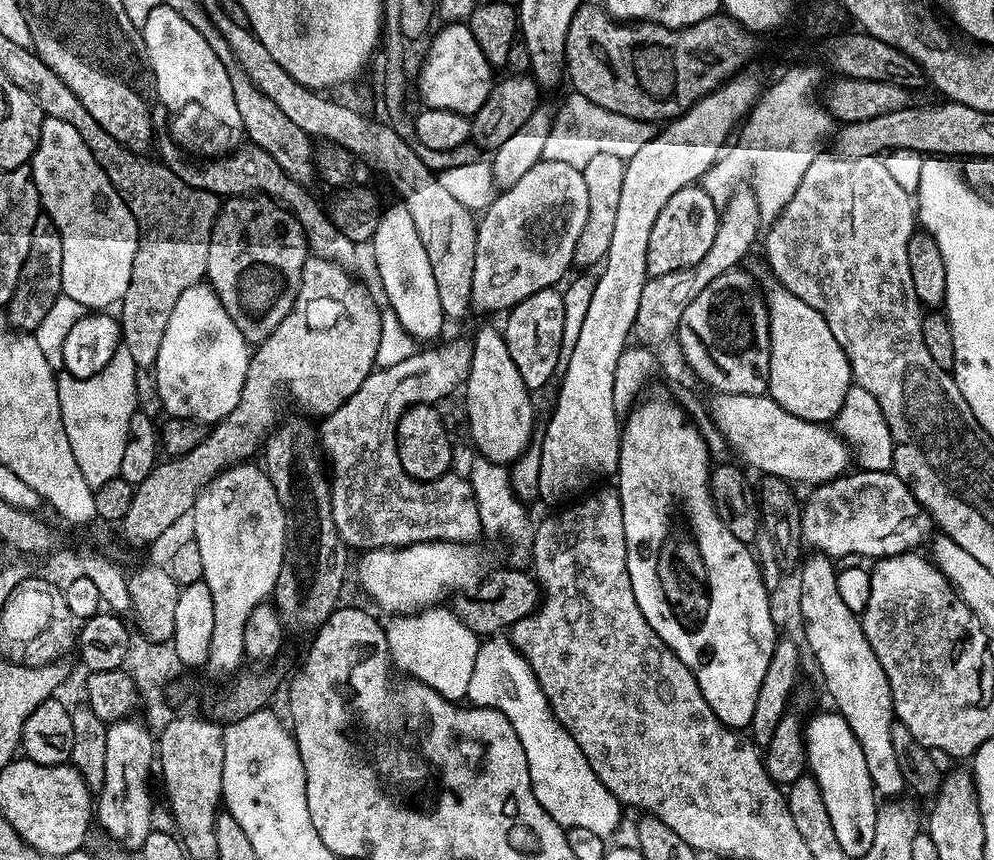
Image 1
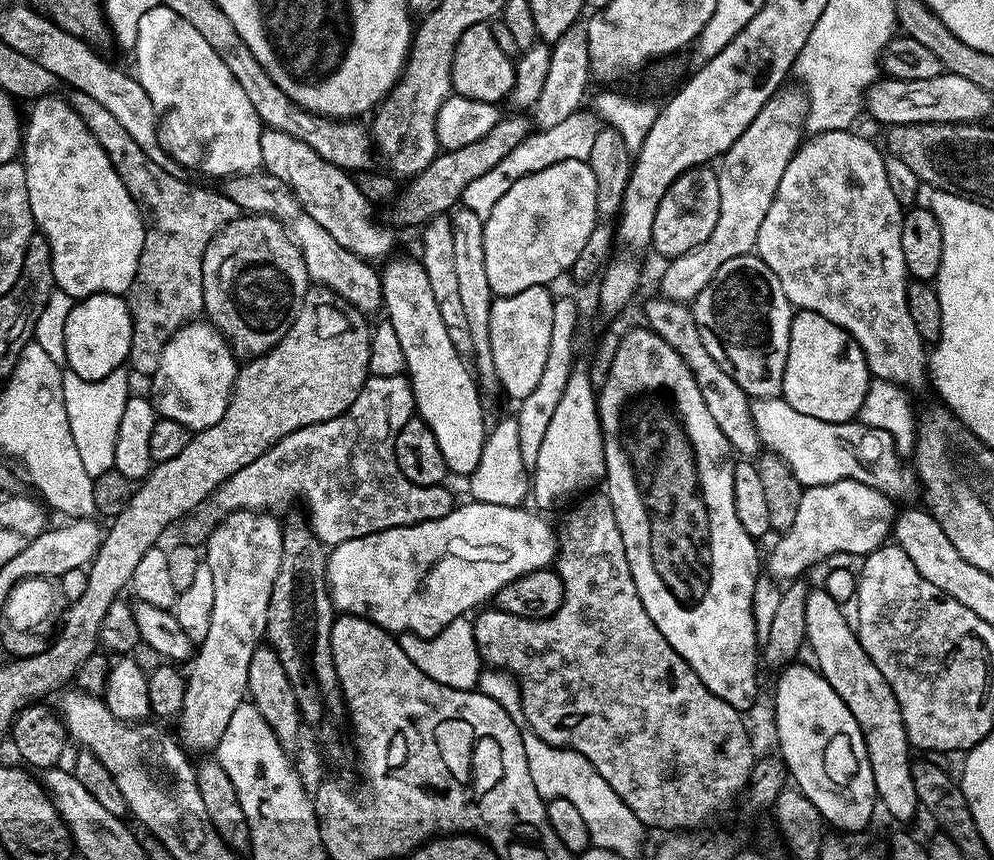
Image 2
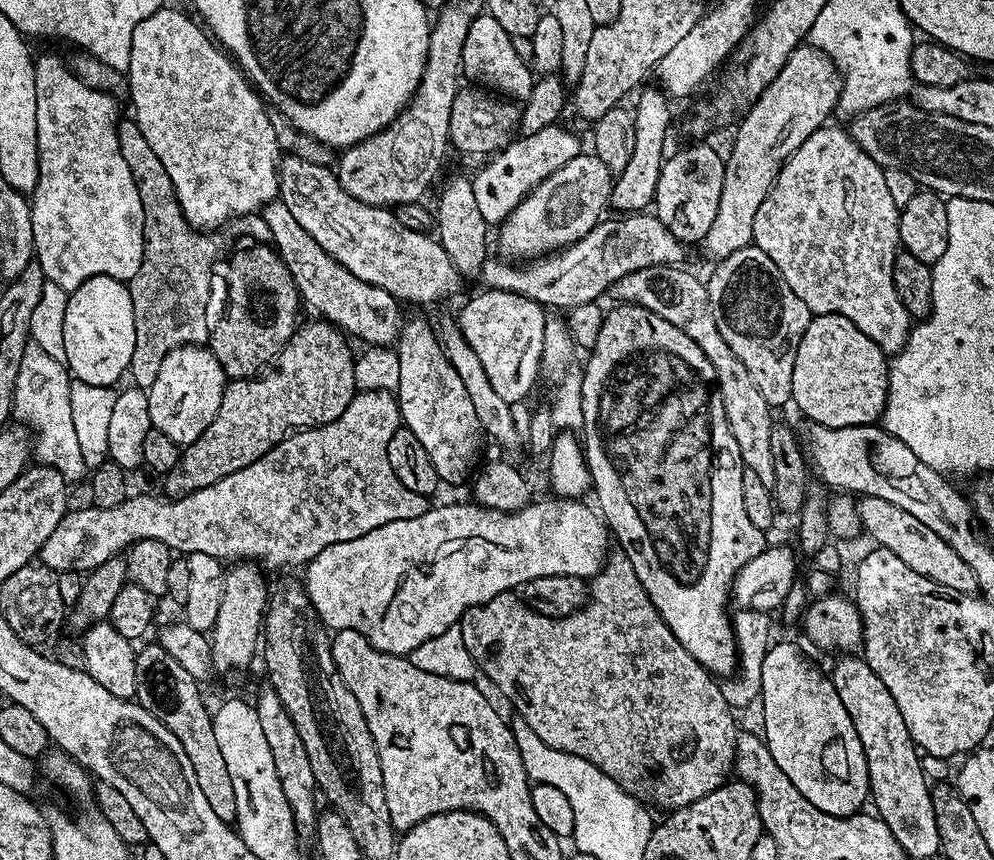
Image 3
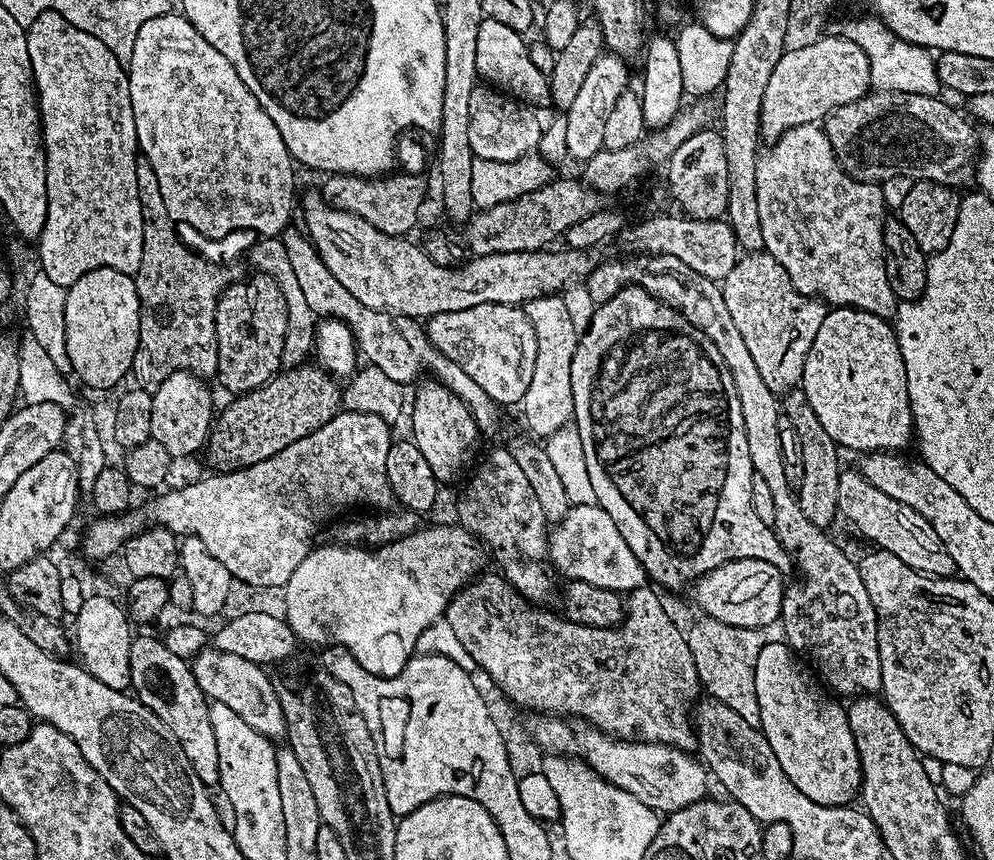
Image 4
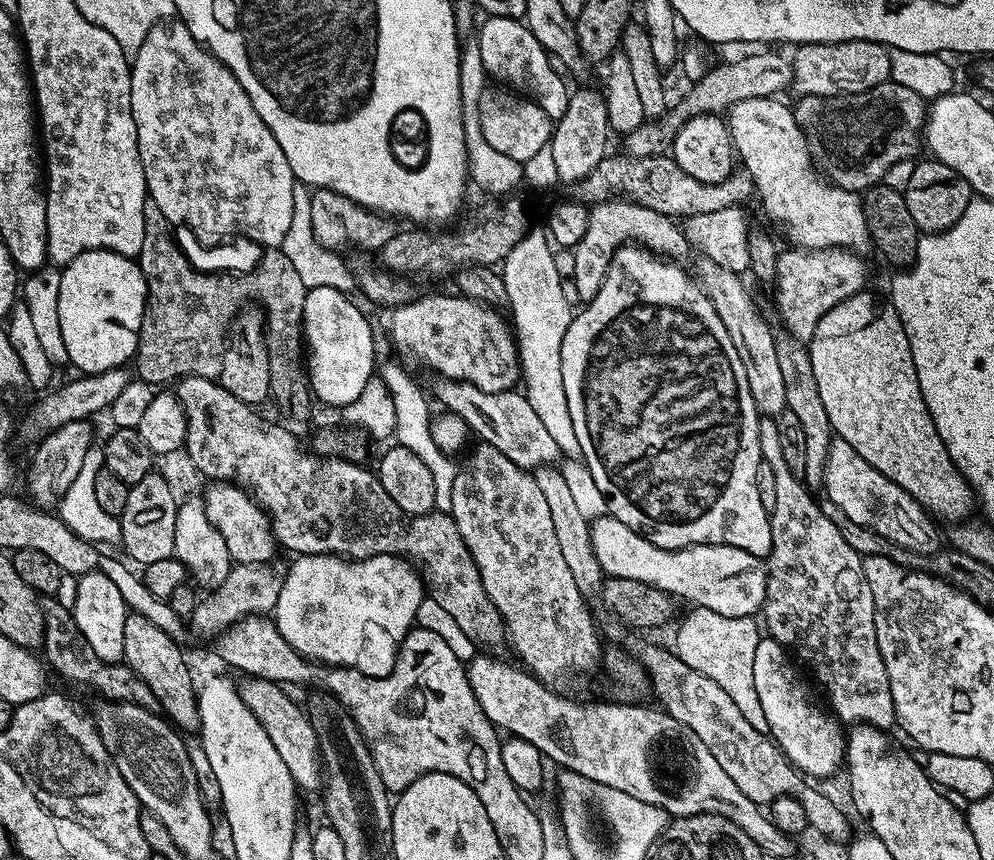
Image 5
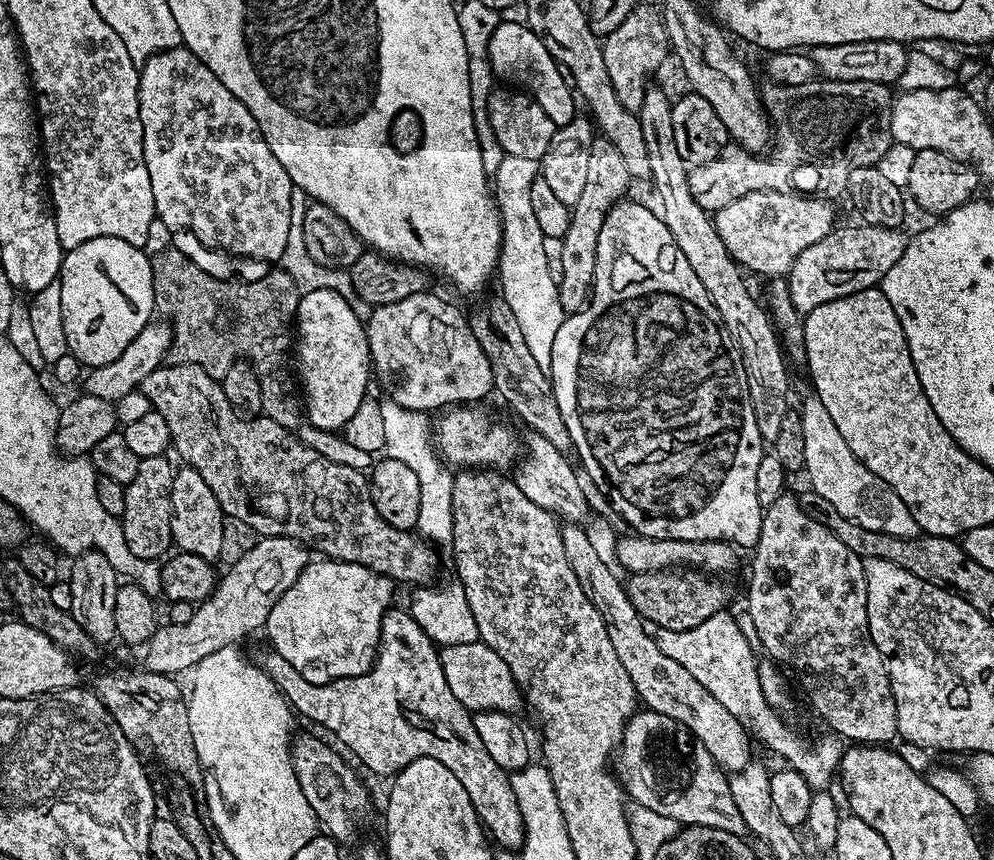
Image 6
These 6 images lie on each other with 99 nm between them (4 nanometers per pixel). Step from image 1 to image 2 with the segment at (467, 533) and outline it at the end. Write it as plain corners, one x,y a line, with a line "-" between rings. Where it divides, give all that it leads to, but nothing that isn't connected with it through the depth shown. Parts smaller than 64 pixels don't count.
407,375
372,376
362,386
358,398
354,398
352,405
341,416
311,424
302,430
294,430
286,438
279,440
273,448
254,458
250,466
242,466
238,474
231,476
223,486
212,493
210,503
207,505
208,512
212,516
217,515
216,517
241,510
280,514
291,500
304,500
305,506
308,507
307,523
311,524
312,533
325,546
335,546
350,538
362,538
366,534
398,526
410,526
442,518
454,507
447,487
438,484
434,486
412,484
410,478
402,474
396,461
392,416
408,418
413,412
412,383
408,381

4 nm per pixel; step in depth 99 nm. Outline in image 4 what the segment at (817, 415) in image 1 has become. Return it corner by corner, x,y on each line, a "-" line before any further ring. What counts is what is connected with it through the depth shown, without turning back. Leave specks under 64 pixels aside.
836,306
825,311
822,326
814,334
814,342
806,354
804,373
799,387
810,402
810,410
818,414
826,434
841,448
858,448
859,453
904,450
914,440
910,398
906,390
906,366
898,346
896,329
883,316
875,316
861,308

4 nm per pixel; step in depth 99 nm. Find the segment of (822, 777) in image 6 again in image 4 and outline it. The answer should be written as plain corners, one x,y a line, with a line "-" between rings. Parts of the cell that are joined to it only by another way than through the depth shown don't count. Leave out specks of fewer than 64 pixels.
700,618
692,629
687,629
686,635
690,650
694,654
694,666
698,670
703,691
711,699
730,706
734,714
742,714
746,722
759,725
759,704
754,676
755,662
760,648
766,641
765,637
755,628
726,626
726,622
718,622
711,618

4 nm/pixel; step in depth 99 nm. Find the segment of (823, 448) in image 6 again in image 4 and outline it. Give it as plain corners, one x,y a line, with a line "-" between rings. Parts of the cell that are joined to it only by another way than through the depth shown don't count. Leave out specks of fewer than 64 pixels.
859,470
840,473
838,513
841,517
845,516
872,543
869,545
894,554
894,558
902,558
906,566
933,578
948,578
956,572
954,558
946,554
946,546
942,546
942,538
934,534
934,526
930,526
930,522
926,522
918,510
910,510
910,506
902,506
902,502
890,498
890,494
882,494
878,486
870,486

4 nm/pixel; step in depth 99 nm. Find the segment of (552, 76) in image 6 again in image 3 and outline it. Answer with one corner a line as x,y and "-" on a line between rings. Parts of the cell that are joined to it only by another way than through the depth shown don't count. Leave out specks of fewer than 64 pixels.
476,16
474,22
470,22
470,30
466,30
466,42
462,46
463,75
467,79
469,76
473,85
483,86
509,101
525,102
531,96
534,72
529,61
520,57
516,44
513,36
506,34
506,30
502,30
502,26
498,26
492,16

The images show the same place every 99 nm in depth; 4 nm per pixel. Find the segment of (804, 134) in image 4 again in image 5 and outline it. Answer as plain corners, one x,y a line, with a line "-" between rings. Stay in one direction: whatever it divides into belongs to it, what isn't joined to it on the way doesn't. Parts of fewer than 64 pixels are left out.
771,96
746,98
732,105
726,113
728,132
732,135
732,147
735,155
742,163
743,171
752,180
755,195
760,196
760,204
764,212
776,224
781,224
788,231
795,247
800,250
815,250
817,248
842,248
856,250
859,244
868,244
870,237
866,218
864,217
864,202
857,193
840,188
831,183
827,176
821,174
808,150
808,143
802,130
796,125
796,113
791,107
783,104
783,99

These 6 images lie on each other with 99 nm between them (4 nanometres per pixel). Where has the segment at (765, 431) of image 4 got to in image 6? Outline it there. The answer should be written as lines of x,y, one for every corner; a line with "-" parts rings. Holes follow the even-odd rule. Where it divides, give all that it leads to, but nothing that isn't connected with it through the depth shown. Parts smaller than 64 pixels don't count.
603,134
592,141
590,163
586,174
586,186
578,202
571,205
571,220
565,236
559,241
560,264
558,260
558,283
560,285
560,301
566,314
581,312
592,294
592,282
596,279
596,247
598,234
602,230
602,222
608,217
608,211
629,195
628,187
634,181
630,170
626,170
626,162
622,154
-
791,494
780,496
778,502
764,509
762,530
751,556
746,610
754,618
763,655
796,675
813,710
832,727
829,729
835,735
856,744
891,745
891,740
898,736
898,714
884,656
874,646
868,629
864,560
826,530
822,522
814,522
802,510
799,499

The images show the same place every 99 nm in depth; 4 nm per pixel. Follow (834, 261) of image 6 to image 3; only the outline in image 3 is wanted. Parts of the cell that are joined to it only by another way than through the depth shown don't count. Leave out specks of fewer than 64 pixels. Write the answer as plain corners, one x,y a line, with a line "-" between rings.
749,246
734,250
734,254
715,266
712,277
707,277
706,287
718,334
738,354
738,362
750,370
754,386
762,390
762,398
766,398
772,409
780,410
784,403
791,401
798,342
802,342
802,334
806,334
806,326
810,326
814,314
786,286
786,278
782,278
778,266
770,262
761,248

